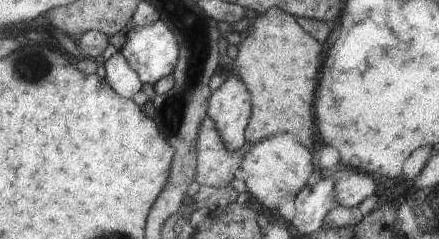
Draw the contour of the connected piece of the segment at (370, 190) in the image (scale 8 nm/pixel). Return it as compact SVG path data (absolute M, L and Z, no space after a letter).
M354 173L347 178L340 178L334 183L335 199L338 206L355 207L366 197L376 193L376 183L366 173Z

